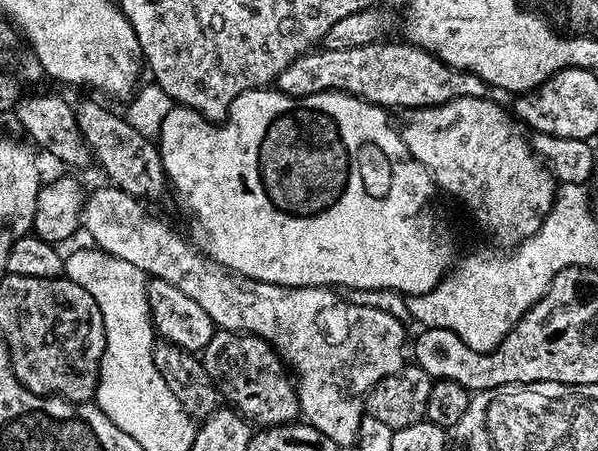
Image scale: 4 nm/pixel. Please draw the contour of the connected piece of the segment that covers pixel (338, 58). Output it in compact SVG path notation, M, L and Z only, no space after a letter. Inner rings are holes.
M393 39L363 47L322 48L321 53L317 52L305 53L291 67L284 69L277 76L276 88L292 97L306 97L316 93L350 93L373 105L402 105L405 111L442 105L460 97L489 97L491 93L491 86L479 79L479 75L451 67L417 45L396 45Z

